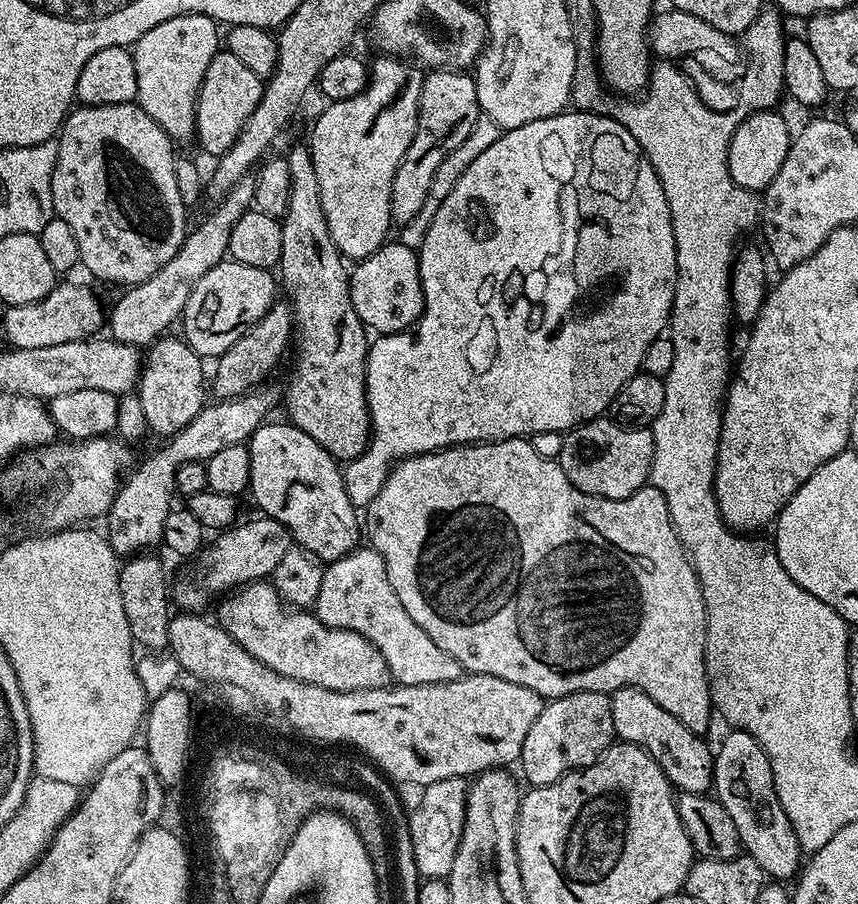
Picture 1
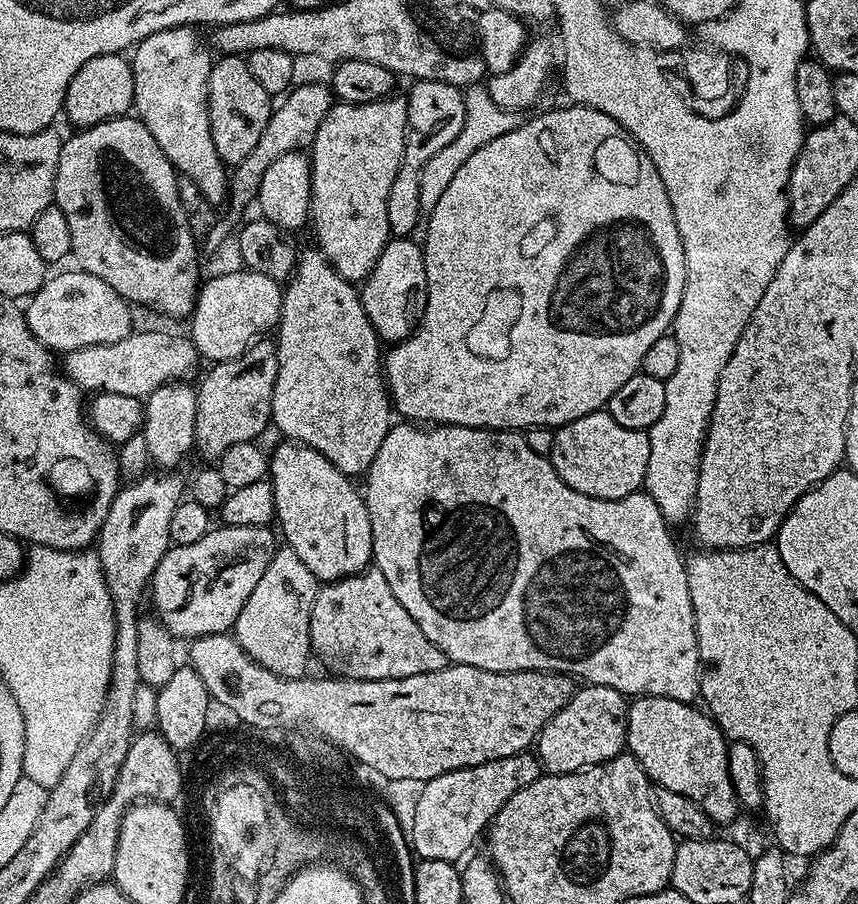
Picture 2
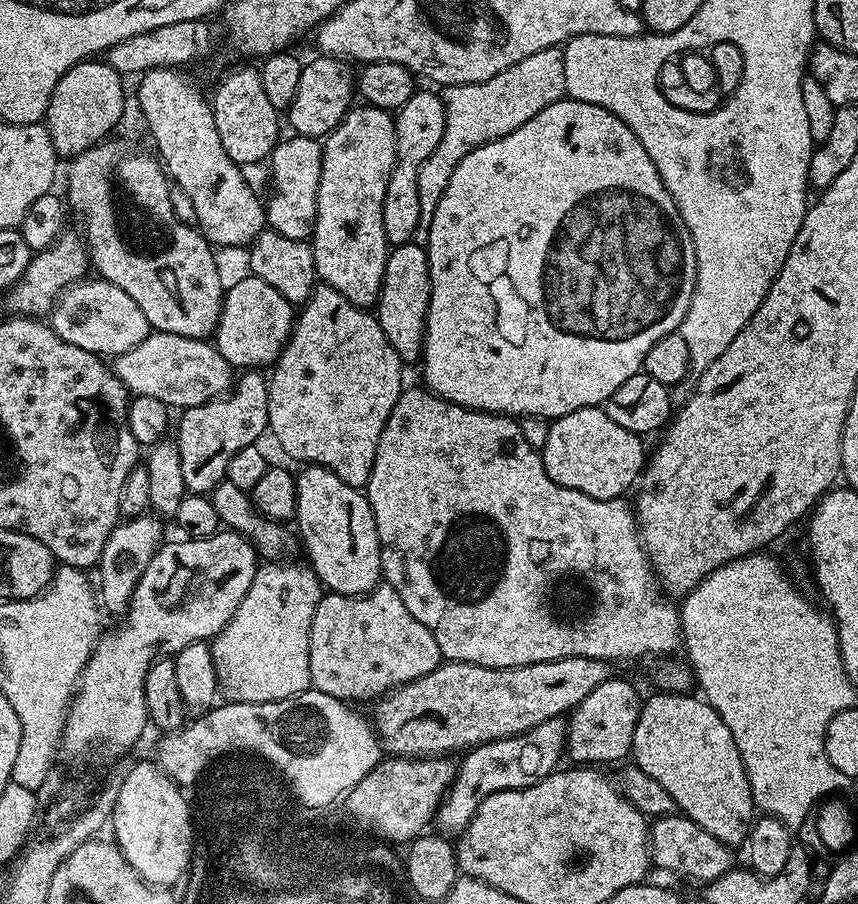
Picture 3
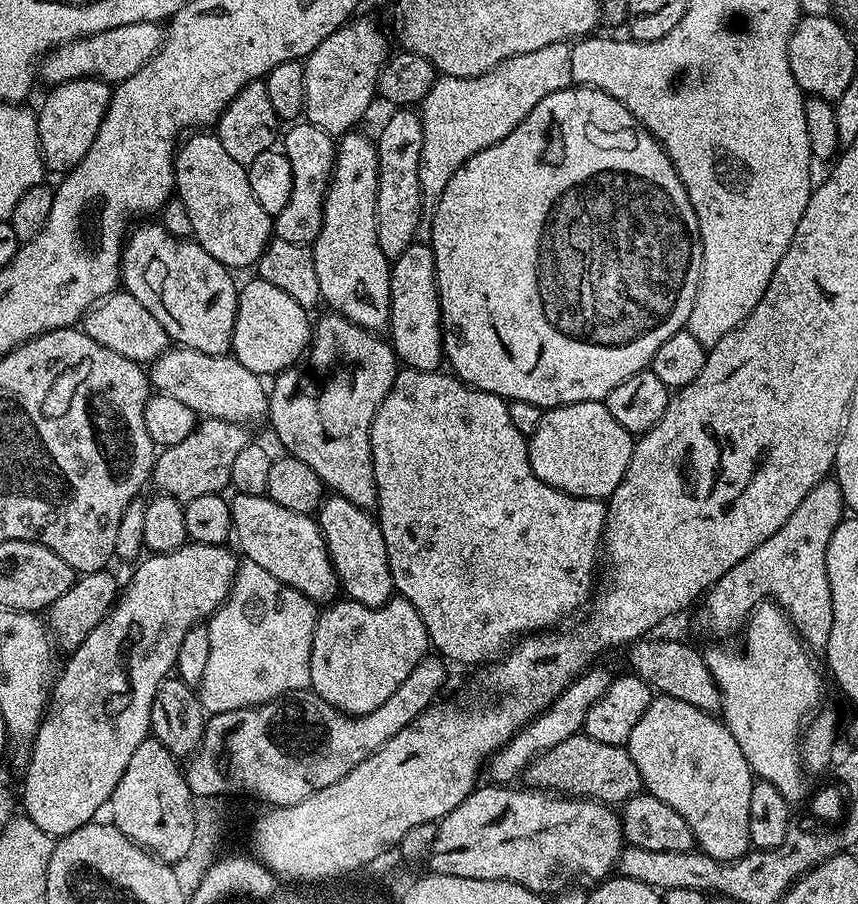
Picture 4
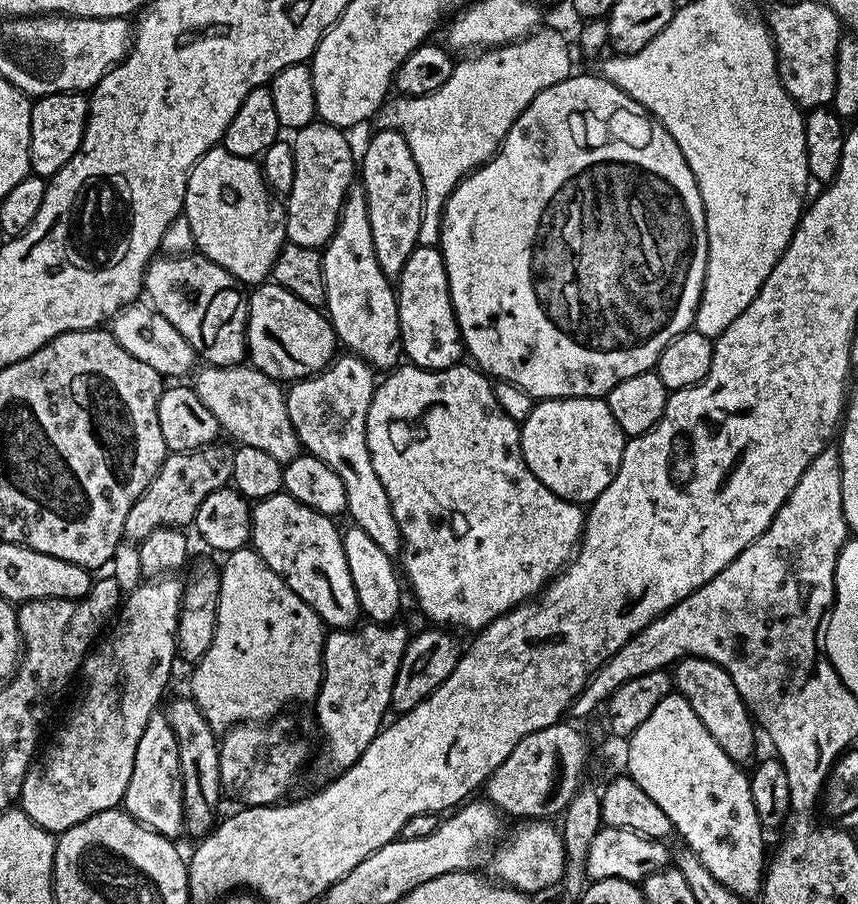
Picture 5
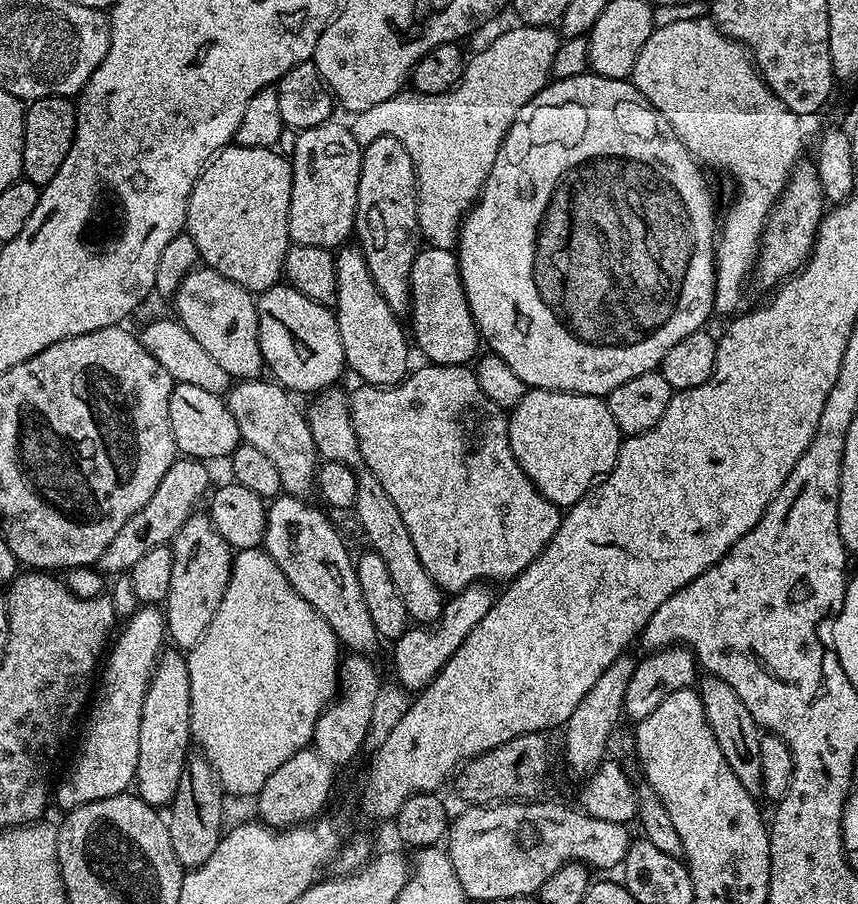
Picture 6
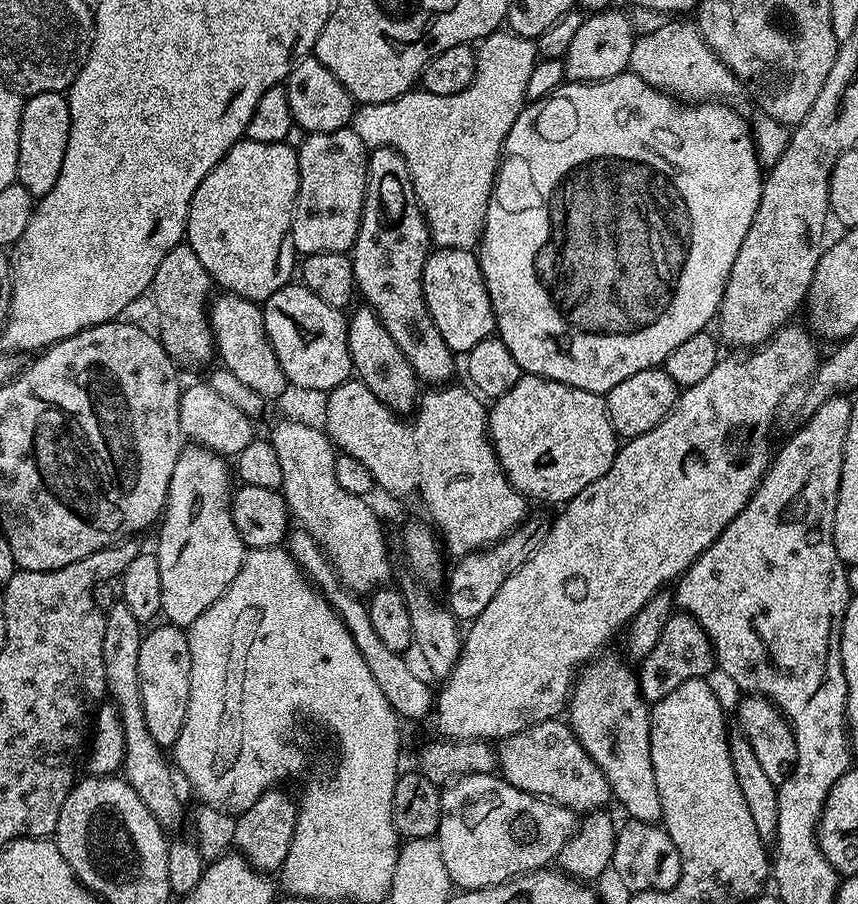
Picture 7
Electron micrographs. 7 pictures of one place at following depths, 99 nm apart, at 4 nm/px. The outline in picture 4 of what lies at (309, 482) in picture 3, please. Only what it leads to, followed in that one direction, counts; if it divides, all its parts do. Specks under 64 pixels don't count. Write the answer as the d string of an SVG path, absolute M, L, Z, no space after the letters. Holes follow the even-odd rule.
M332 494L318 509L318 523L343 595L371 608L381 608L393 599L394 589L386 558L386 542L382 538L377 517L365 508L354 506L354 502Z

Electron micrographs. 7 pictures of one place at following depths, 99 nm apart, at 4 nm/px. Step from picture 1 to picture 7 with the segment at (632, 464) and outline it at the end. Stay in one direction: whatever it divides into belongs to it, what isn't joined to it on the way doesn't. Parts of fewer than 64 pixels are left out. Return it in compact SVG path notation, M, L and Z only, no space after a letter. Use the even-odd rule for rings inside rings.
M524 374L514 390L495 397L493 404L488 412L488 438L506 478L524 497L560 506L610 470L618 437L601 393Z

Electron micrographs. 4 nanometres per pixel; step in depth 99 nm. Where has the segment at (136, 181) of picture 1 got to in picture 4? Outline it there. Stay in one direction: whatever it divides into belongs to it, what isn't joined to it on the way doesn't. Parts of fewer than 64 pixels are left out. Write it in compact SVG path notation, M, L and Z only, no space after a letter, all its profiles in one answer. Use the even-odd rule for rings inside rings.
M159 222L144 224L124 245L122 257L122 288L130 293L166 330L169 341L185 348L193 348L202 354L226 356L232 351L232 335L238 307L238 284L232 281L233 273L219 264L201 244L192 238L170 236Z

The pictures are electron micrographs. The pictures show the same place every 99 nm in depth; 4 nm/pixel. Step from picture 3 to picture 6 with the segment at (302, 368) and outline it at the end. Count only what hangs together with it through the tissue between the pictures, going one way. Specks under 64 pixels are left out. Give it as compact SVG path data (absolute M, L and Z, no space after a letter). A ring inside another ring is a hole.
M336 386L325 388L313 399L316 401L306 408L316 451L324 460L342 462L342 466L350 466L354 470L358 482L354 515L360 523L361 530L364 531L365 538L368 539L367 547L376 552L378 558L382 558L382 563L385 564L390 579L393 580L402 603L406 606L409 621L420 626L435 625L444 609L445 593L434 582L434 578L426 574L426 566L422 566L418 550L414 550L414 542L406 530L406 522L402 522L402 514L398 514L398 506L394 506L394 501L390 499L390 494L386 494L382 482L378 482L376 475L366 466L358 450L358 438L354 434L348 409L348 396L340 393L338 389Z

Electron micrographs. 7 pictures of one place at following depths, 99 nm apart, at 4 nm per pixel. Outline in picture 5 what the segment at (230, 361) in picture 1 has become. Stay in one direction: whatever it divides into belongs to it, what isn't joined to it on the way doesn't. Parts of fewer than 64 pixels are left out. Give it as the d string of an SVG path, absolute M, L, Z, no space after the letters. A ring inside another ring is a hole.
M217 442L207 448L196 448L193 452L169 454L150 486L146 486L138 502L130 506L130 514L126 514L124 523L124 540L139 542L159 528L183 529L191 525L198 514L198 506L206 502L206 497L231 481L234 466L232 453L231 447L227 448L223 442Z

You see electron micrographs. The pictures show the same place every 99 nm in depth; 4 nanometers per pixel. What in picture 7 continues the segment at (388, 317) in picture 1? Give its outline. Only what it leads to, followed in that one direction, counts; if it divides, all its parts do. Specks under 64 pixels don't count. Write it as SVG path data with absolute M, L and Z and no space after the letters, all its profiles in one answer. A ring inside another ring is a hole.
M436 248L429 251L422 270L422 294L434 318L434 326L454 354L466 354L486 337L496 332L496 315L482 278L480 262L475 251Z

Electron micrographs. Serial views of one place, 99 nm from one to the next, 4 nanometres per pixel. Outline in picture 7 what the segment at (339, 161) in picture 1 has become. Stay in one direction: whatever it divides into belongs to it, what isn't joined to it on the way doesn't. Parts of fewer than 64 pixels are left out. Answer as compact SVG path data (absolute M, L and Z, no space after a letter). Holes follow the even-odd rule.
M367 306L355 308L348 316L348 345L355 375L368 387L370 394L374 394L374 398L378 398L390 411L411 413L422 392L421 381L410 362L406 362L406 354L402 354L394 338L390 338L390 330L382 326L376 311Z

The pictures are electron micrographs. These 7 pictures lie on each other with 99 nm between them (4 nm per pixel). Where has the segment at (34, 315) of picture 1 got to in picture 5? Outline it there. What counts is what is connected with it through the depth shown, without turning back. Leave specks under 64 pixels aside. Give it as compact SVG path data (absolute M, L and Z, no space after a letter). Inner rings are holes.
M140 303L127 304L112 317L110 331L118 346L122 346L126 354L134 354L138 362L146 362L146 366L158 370L162 377L184 376L188 371L191 373L197 367L198 357L190 342L186 342L186 338L182 338L182 334L178 334L178 330L174 330L174 326L170 326L170 322L166 322L166 318L162 318L162 314L151 303Z

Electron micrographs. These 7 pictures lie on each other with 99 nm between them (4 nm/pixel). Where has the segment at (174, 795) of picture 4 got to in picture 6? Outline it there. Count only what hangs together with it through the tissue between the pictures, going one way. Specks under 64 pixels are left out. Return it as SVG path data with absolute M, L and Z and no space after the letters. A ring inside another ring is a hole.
M180 650L161 651L156 659L156 668L148 680L146 698L142 702L142 726L138 730L138 766L134 781L135 795L153 808L160 810L171 805L174 794L178 790L178 782L182 778L184 762L190 755L192 739L192 719L190 718L190 670L185 653Z

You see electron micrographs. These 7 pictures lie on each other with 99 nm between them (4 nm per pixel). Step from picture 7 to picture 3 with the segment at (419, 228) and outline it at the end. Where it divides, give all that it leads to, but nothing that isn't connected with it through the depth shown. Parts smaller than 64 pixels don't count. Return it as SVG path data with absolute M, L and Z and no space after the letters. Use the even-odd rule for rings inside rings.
M418 90L395 113L396 161L390 174L390 186L386 186L386 198L382 202L382 230L386 230L389 245L406 244L412 240L418 226L418 170L430 154L442 142L442 130L448 125L448 114L439 91Z

